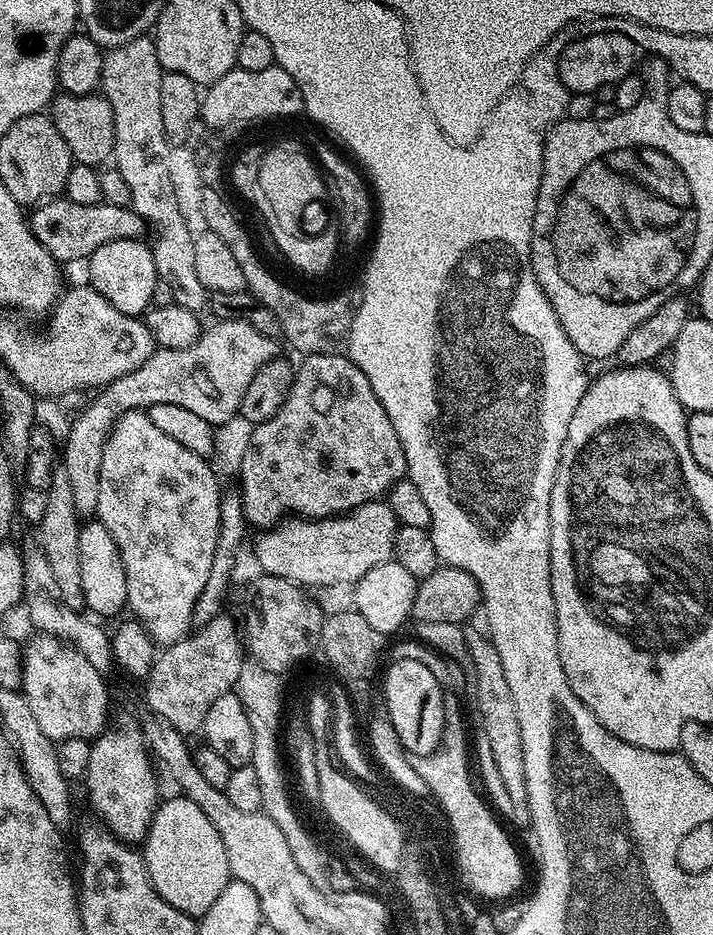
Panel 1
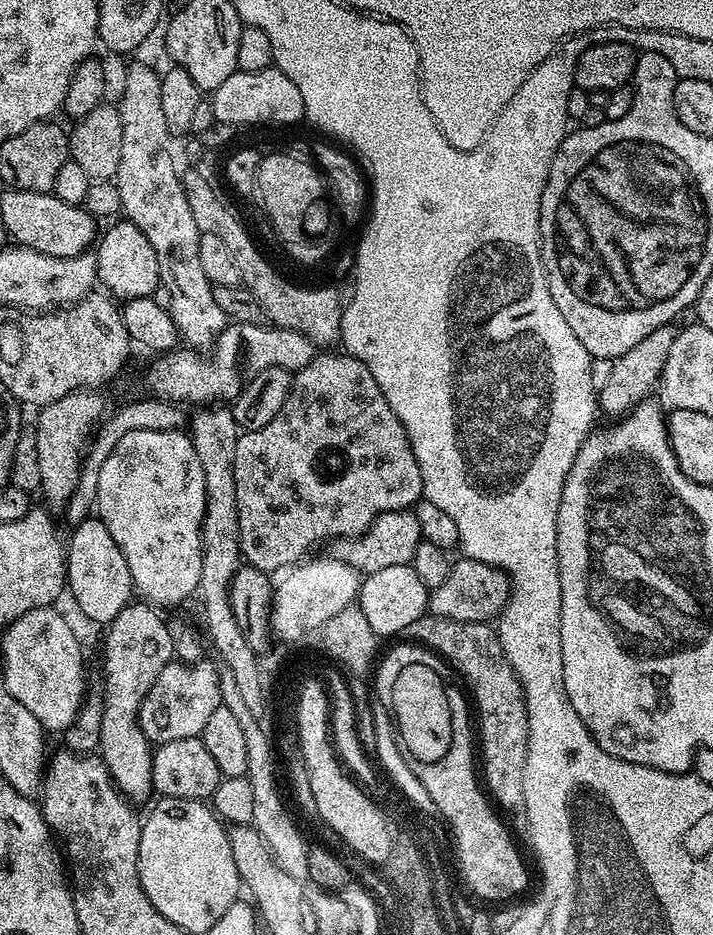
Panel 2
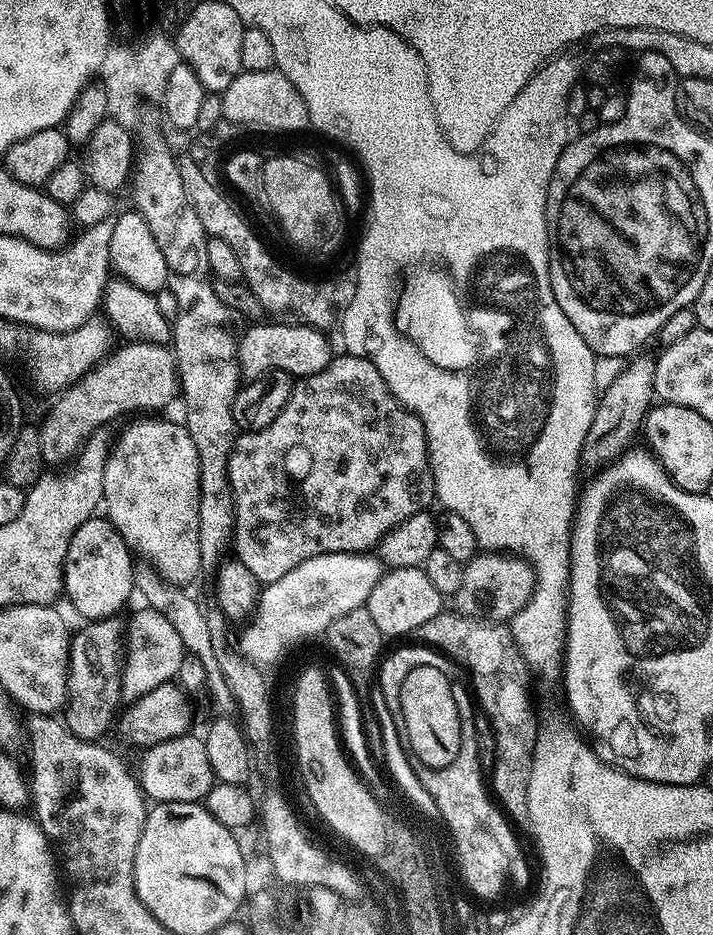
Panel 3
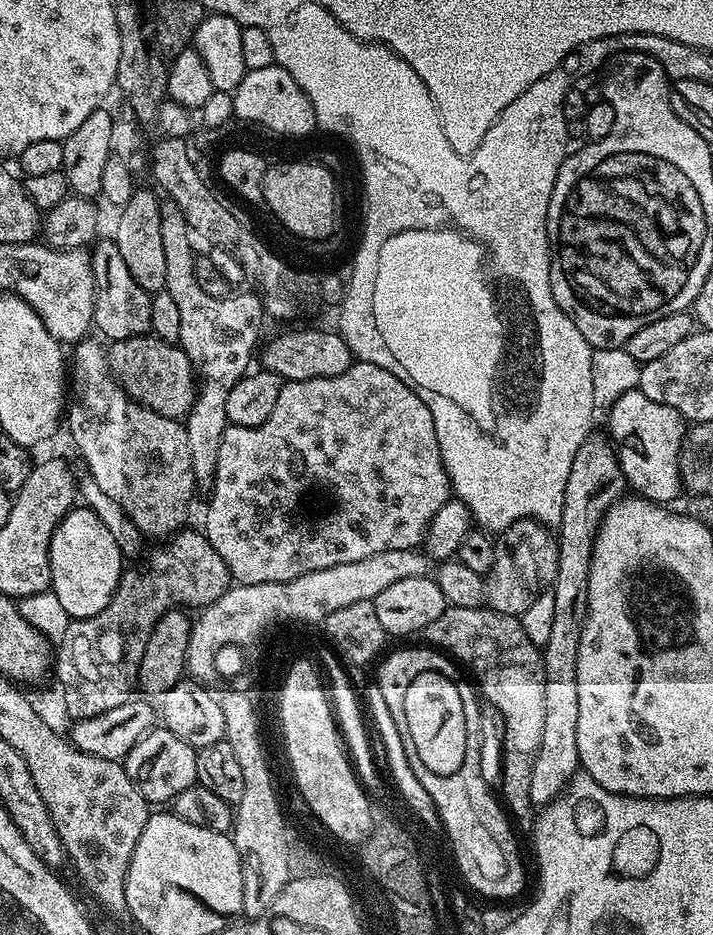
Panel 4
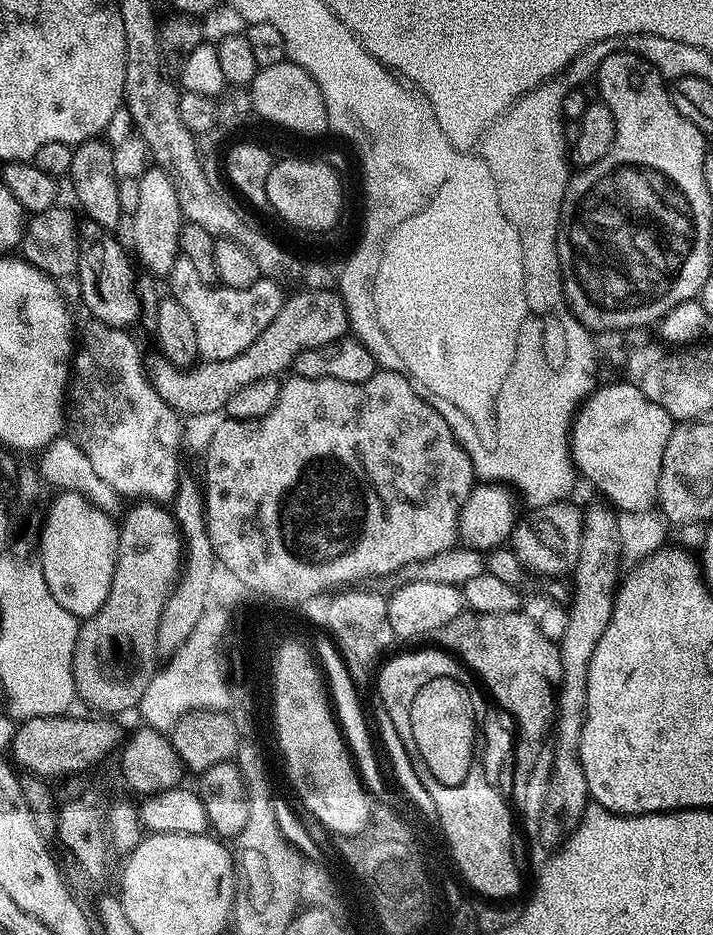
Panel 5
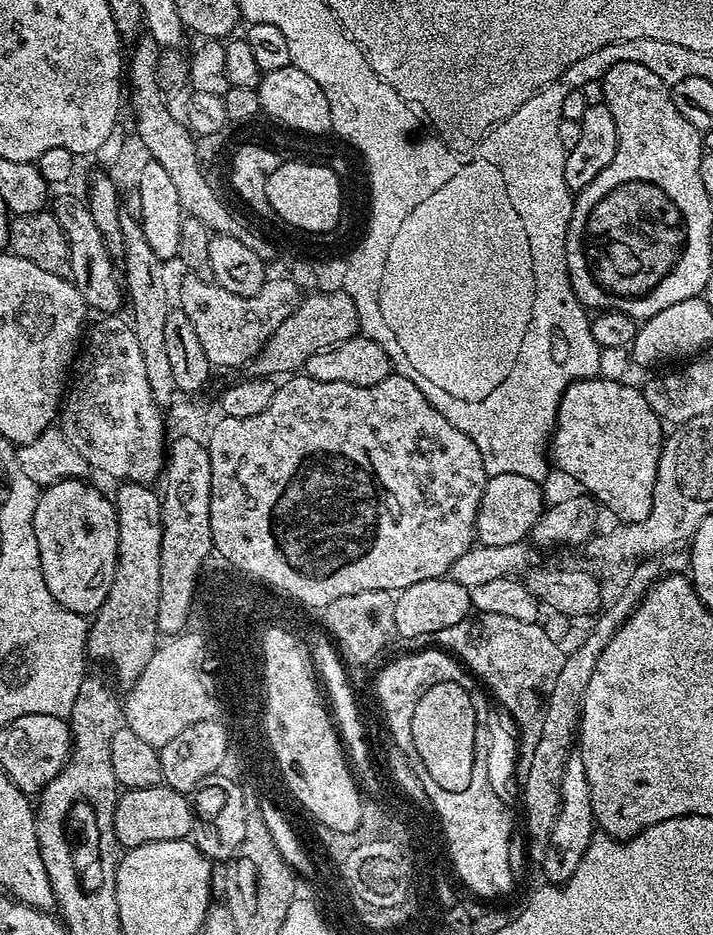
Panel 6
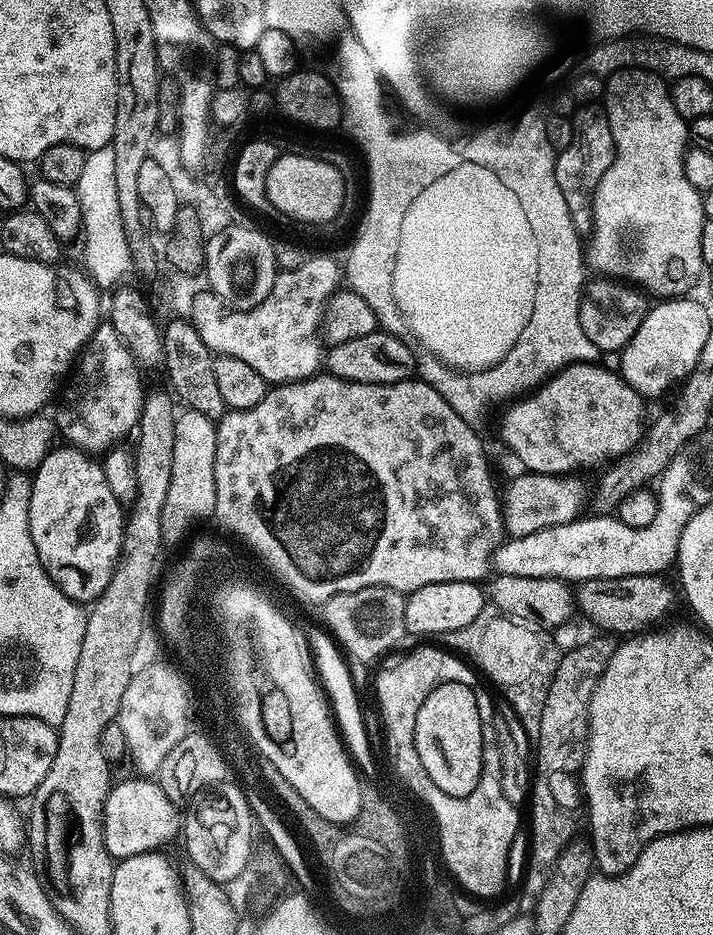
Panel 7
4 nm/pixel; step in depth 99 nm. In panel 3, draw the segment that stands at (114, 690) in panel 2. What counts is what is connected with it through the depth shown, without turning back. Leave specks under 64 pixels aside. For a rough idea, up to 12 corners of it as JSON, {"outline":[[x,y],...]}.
{"outline":[[157,614],[126,628],[120,695],[128,702],[175,681],[186,655]]}

